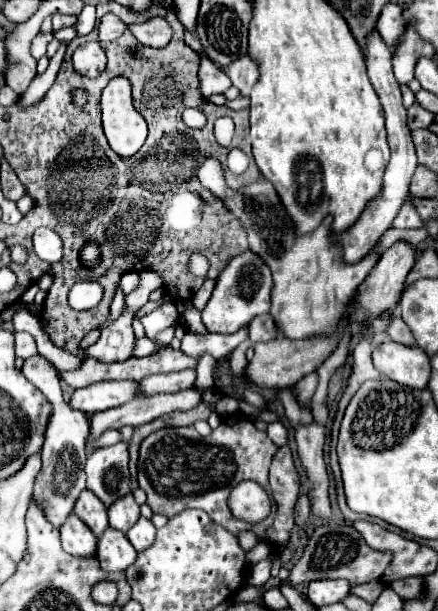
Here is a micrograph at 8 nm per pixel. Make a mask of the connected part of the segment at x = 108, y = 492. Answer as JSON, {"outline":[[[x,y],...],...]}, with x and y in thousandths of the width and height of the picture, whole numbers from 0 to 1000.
{"outline":[[[292,725],[224,732],[196,751],[196,797],[247,830],[260,817],[297,804]]]}

